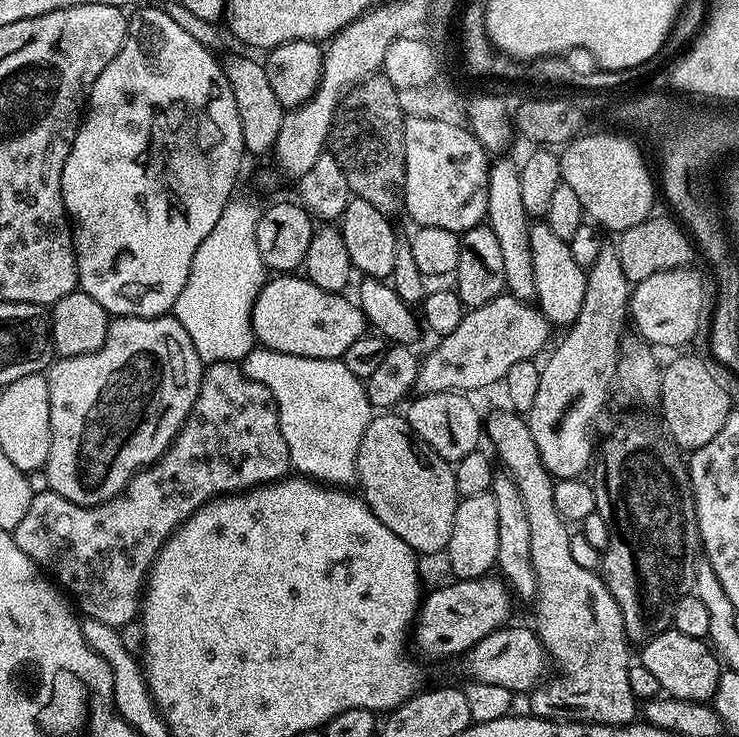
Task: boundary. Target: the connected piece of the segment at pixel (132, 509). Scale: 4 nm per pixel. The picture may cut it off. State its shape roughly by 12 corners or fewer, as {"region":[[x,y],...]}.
{"region":[[204,369],[163,454],[87,508],[37,491],[16,545],[87,618],[137,619],[206,502],[289,475],[274,394]]}

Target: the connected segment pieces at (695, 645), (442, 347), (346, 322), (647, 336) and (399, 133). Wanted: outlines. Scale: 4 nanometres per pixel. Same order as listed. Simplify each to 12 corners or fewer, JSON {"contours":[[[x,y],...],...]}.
{"contours":[[[671,627],[638,656],[661,693],[713,699],[722,664],[704,640]],[[511,294],[467,309],[421,359],[415,391],[473,394],[549,347]],[[300,274],[265,279],[264,350],[343,358],[366,332],[355,299]],[[695,267],[631,285],[635,335],[677,350],[701,335],[704,280]],[[383,74],[341,98],[327,147],[353,196],[404,208],[405,119]]]}

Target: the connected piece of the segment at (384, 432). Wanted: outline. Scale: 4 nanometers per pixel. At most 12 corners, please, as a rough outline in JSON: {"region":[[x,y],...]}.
{"region":[[373,415],[359,495],[417,554],[443,553],[455,467],[403,415]]}

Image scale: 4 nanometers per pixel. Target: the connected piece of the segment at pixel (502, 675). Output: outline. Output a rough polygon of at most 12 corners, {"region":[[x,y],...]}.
{"region":[[505,626],[463,657],[475,683],[528,694],[550,657],[531,627]]}

